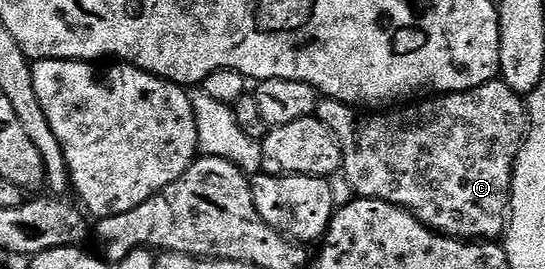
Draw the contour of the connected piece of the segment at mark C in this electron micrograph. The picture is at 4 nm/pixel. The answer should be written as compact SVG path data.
M502 79L487 81L473 89L467 89L461 93L442 93L432 95L429 101L421 105L408 103L403 107L392 107L389 113L384 111L357 111L345 101L333 101L331 99L320 99L316 103L315 116L324 121L332 133L340 141L340 156L342 158L342 177L348 180L348 185L353 189L357 198L373 197L379 201L390 201L395 205L401 205L409 213L415 215L423 225L436 230L442 235L449 235L457 239L496 239L505 232L510 206L512 204L512 168L516 166L516 157L520 153L520 144L524 142L526 126L529 124L526 112L526 101L521 94L513 91Z

